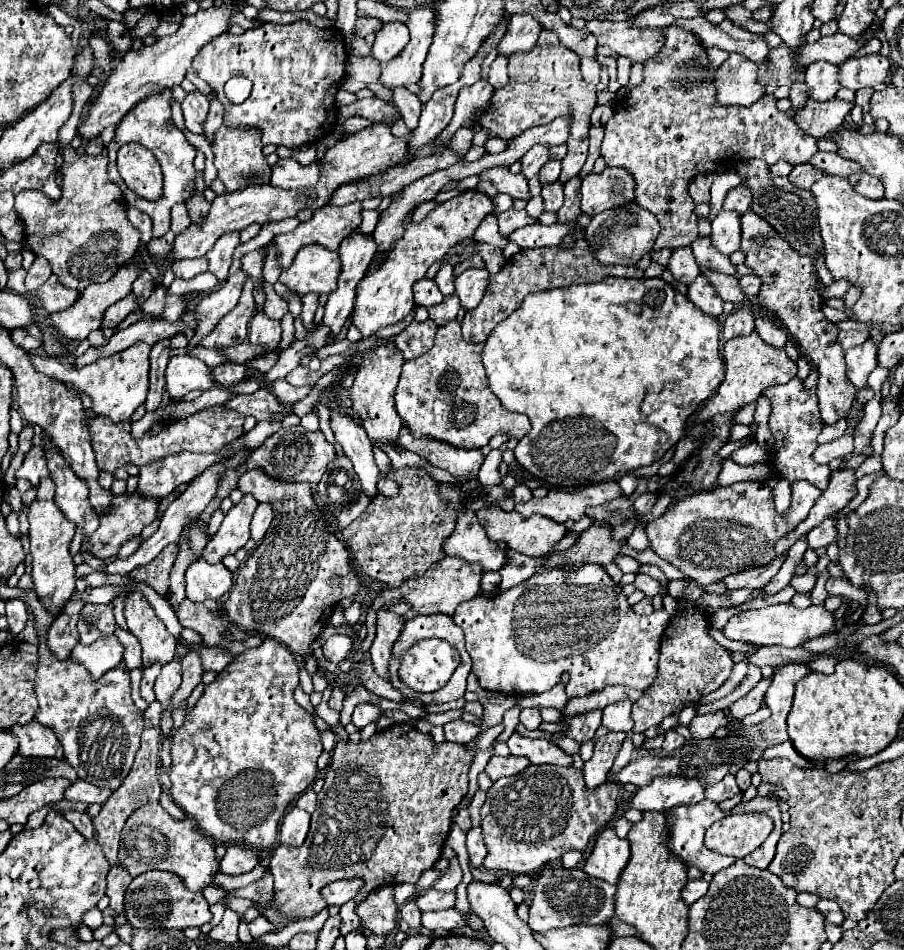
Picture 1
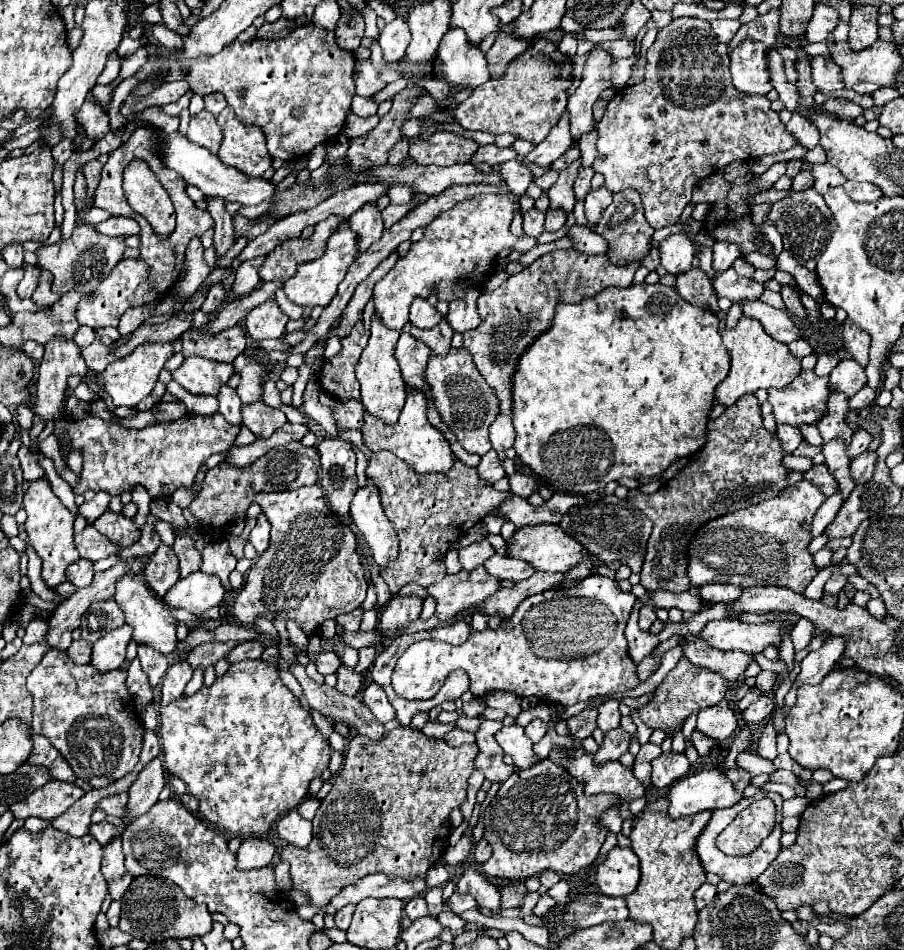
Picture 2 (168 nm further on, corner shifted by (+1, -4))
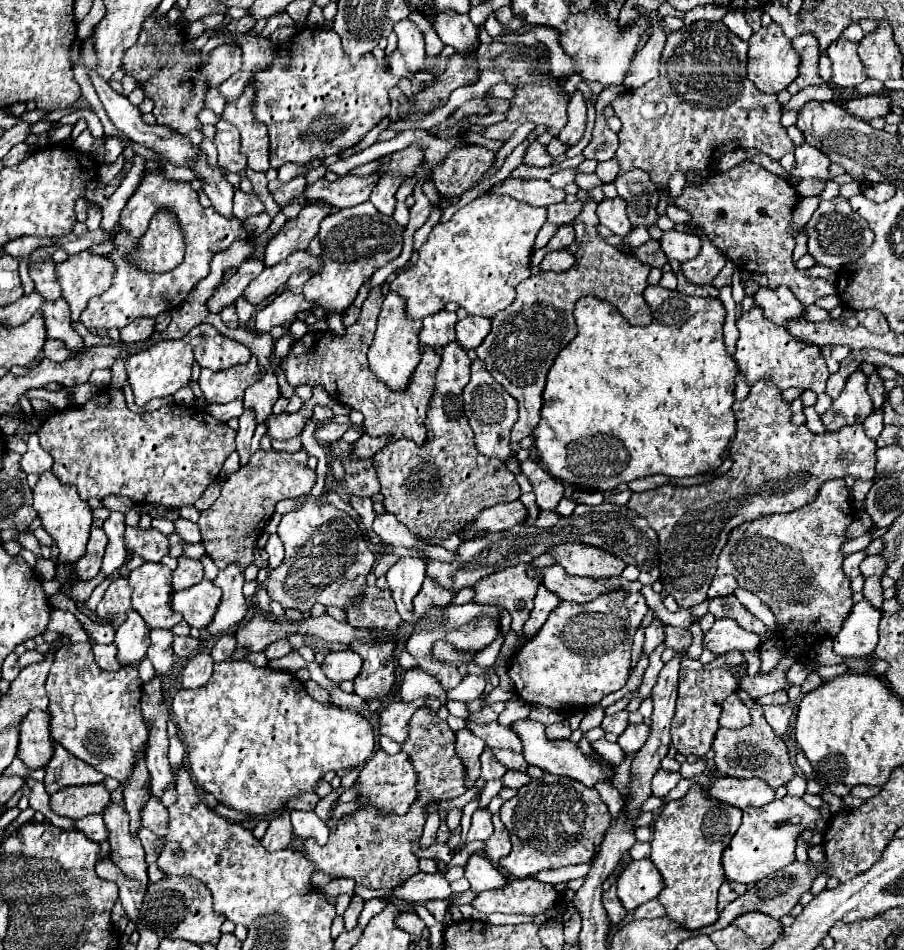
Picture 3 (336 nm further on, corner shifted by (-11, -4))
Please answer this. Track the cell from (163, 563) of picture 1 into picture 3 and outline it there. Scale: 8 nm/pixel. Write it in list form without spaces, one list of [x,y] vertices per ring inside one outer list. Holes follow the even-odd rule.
[[[180,557],[178,559],[178,569],[172,573],[172,585],[174,589],[188,589],[196,583],[200,583],[204,577],[204,567],[200,561],[196,559],[188,559],[188,557]]]

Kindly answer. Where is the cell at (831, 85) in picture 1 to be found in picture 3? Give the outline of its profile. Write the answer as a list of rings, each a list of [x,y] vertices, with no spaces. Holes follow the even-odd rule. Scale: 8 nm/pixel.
[[[840,37],[828,47],[828,57],[832,61],[832,81],[838,87],[856,87],[866,79],[864,65],[856,53],[858,43]]]

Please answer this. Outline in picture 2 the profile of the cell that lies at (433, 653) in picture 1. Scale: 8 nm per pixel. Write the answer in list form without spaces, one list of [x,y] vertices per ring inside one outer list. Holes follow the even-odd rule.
[[[596,573],[588,575],[576,587],[548,589],[544,593],[524,599],[508,619],[502,619],[498,629],[478,631],[480,637],[474,637],[472,633],[472,637],[468,637],[468,641],[464,643],[468,647],[453,646],[434,639],[416,641],[398,659],[392,671],[392,687],[404,699],[432,699],[438,689],[442,689],[451,671],[464,669],[470,677],[469,690],[475,697],[486,697],[488,691],[484,691],[484,687],[492,687],[492,693],[506,691],[518,697],[534,695],[540,701],[558,703],[562,707],[588,701],[596,695],[624,693],[636,689],[642,683],[636,673],[638,663],[630,657],[628,641],[624,635],[632,603],[632,593],[620,591],[614,579]]]

